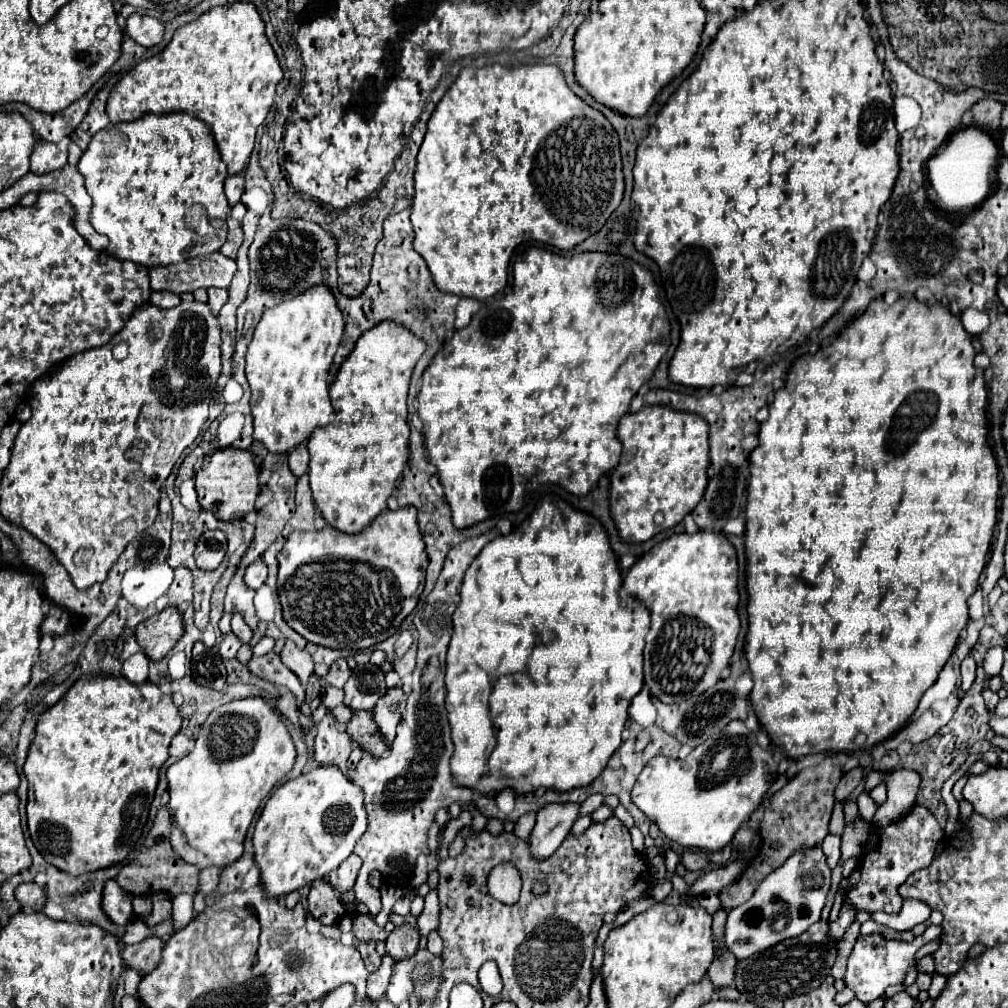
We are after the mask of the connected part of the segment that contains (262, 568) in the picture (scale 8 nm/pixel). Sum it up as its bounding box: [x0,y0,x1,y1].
[244,559,268,589]

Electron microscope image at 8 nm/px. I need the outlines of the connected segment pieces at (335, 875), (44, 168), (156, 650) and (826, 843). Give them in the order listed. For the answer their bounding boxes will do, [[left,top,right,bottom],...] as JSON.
[[328,855,362,893],[30,141,66,175],[136,607,182,661],[822,834,840,870]]

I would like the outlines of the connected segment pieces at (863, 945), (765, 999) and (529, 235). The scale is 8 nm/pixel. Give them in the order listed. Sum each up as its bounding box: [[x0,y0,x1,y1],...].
[[844,925,942,1003],[734,921,838,1007],[412,65,624,301]]

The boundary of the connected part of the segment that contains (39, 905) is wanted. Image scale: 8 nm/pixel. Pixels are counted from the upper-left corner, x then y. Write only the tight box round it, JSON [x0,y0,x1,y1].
[16,883,46,911]

